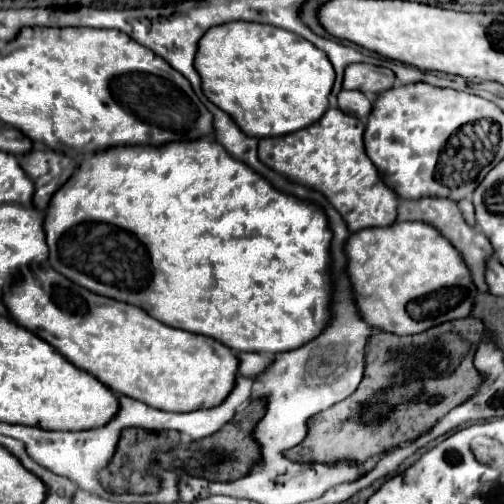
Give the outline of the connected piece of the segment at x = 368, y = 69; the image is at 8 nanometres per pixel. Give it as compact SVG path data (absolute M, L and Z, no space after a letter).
M351 64L345 70L343 88L361 92L385 92L395 84L395 74L389 68L373 64Z

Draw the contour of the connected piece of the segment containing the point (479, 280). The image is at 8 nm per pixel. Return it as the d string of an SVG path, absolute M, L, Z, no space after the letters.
M419 198L419 200L401 200L399 204L399 216L397 220L421 220L421 222L427 222L427 224L433 224L445 238L449 238L449 242L463 254L465 258L465 264L469 266L471 270L471 276L473 276L473 282L477 286L479 292L487 292L487 286L485 286L485 260L489 260L493 256L493 248L491 248L491 242L485 238L485 234L481 230L477 230L475 226L469 226L465 222L465 218L461 216L459 208L457 208L457 202L449 200L449 198Z

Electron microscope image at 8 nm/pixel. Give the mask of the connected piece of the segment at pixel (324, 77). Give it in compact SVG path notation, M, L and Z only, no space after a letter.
M253 22L213 26L199 42L197 72L205 96L227 112L249 136L283 136L317 122L329 108L335 70L327 54L309 40Z

